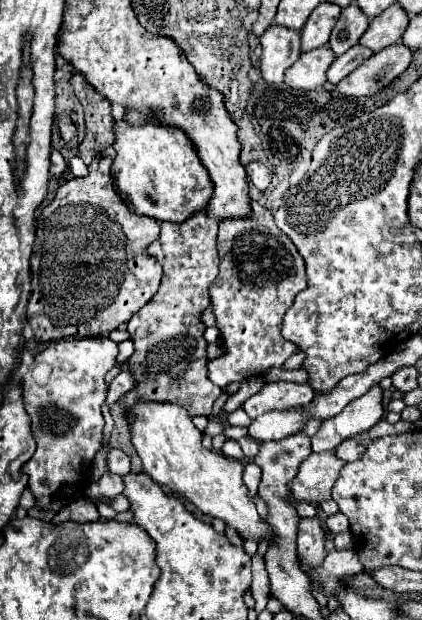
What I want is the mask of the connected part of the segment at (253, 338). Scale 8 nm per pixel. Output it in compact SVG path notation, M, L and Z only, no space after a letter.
M252 202L252 216L238 220L220 220L218 232L220 274L210 286L210 300L220 330L224 356L208 362L208 378L216 386L242 382L270 368L280 368L296 348L280 334L282 316L292 306L306 282L306 266L296 246L276 226L272 212Z

